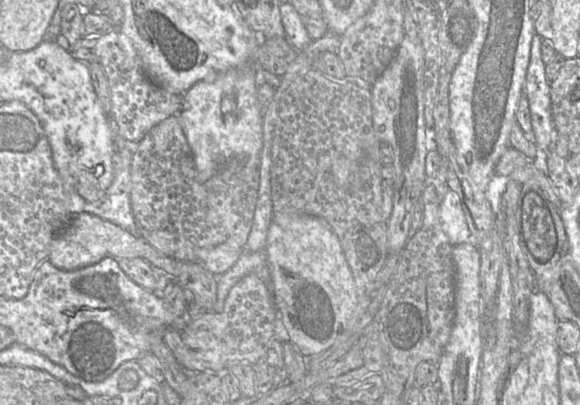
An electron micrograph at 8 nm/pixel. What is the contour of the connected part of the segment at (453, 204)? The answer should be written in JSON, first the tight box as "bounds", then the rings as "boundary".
{"bounds":[439,189,471,247],"boundary":[[[448,189],[439,204],[442,229],[452,247],[468,242],[471,235],[461,201],[456,192]]]}

